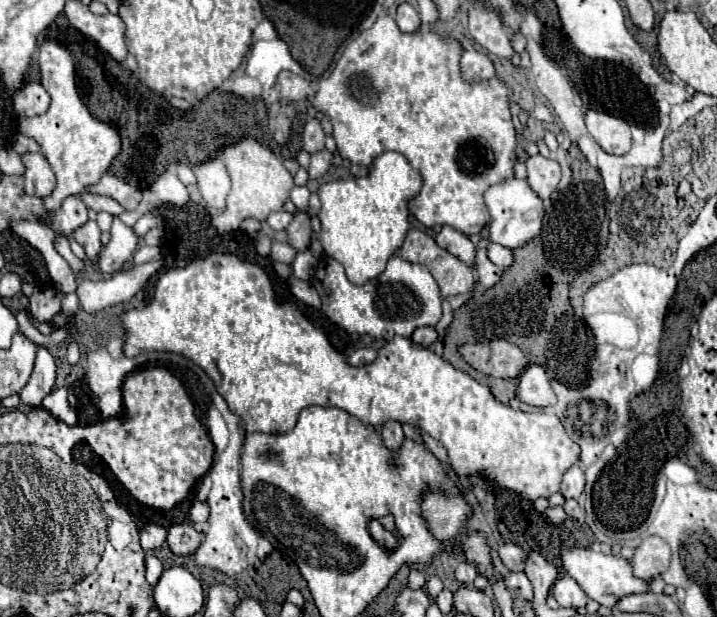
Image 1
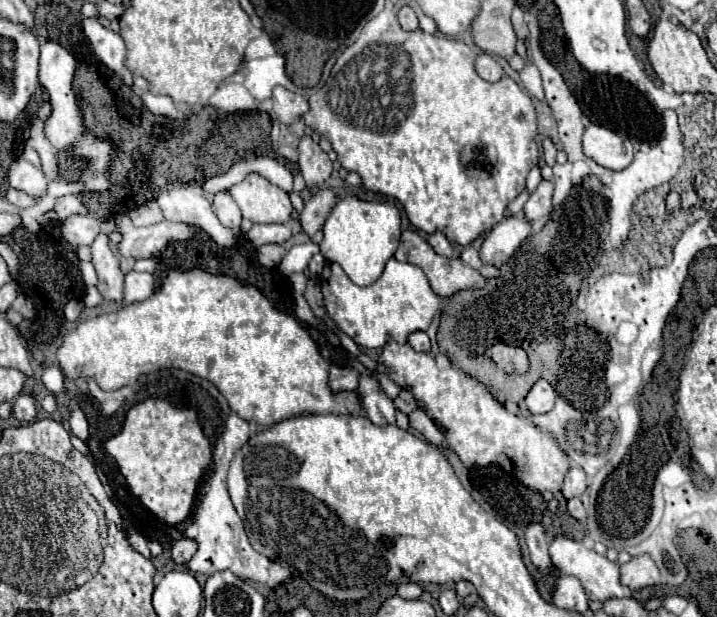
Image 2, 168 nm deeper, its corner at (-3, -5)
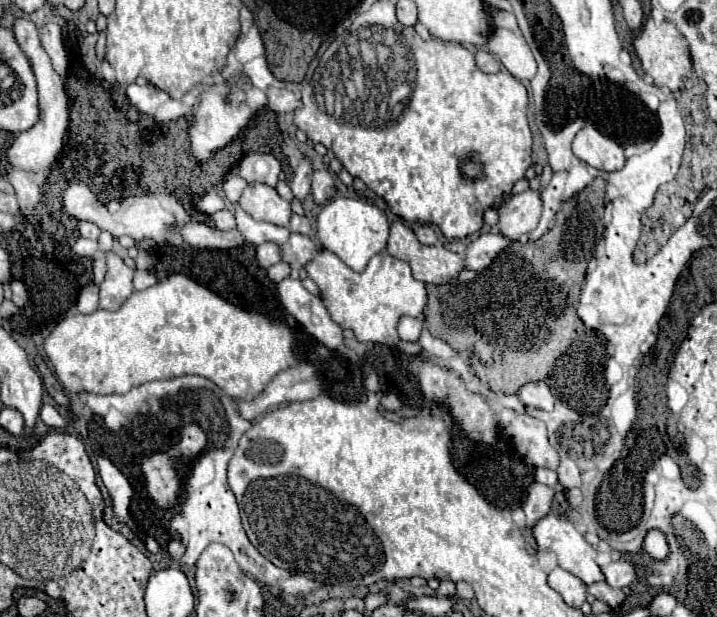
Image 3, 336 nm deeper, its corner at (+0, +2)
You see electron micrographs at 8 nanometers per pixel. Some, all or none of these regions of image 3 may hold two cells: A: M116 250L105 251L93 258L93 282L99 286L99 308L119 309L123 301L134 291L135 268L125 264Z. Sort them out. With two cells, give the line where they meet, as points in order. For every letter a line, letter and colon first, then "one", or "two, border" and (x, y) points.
A: two, border (102, 253), (106, 269), (99, 285)

